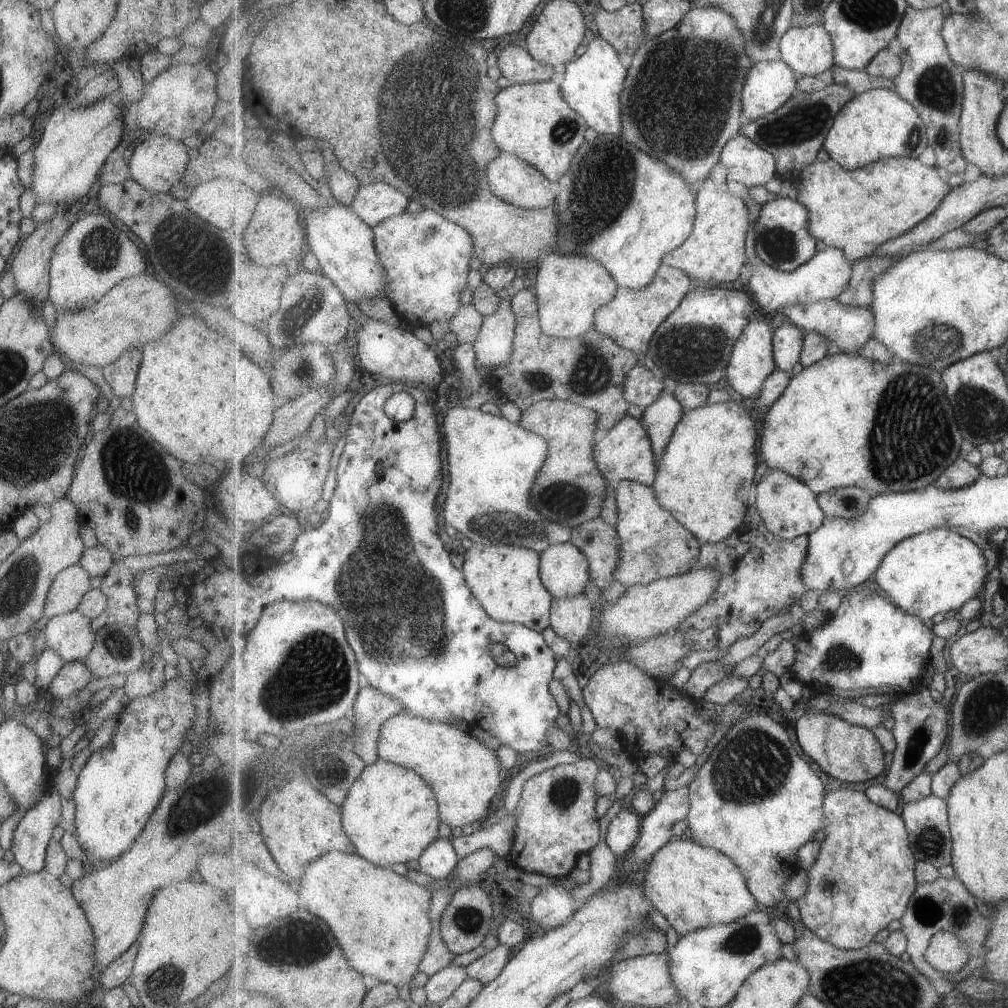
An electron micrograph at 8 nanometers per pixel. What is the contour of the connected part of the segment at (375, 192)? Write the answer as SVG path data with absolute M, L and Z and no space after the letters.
M376 180L360 185L351 207L369 226L376 227L386 218L405 213L409 200L402 190Z

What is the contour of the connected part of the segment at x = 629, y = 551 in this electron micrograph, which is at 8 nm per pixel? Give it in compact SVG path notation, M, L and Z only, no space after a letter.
M629 479L620 481L616 488L620 518L617 530L622 542L616 580L628 588L648 585L660 578L685 574L695 569L702 553L700 538L661 506L655 489Z

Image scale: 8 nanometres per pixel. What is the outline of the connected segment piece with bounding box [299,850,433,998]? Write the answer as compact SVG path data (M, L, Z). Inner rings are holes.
M340 850L329 851L311 862L299 881L303 884L301 896L307 898L309 910L323 918L331 926L331 930L335 930L335 936L339 938L353 968L357 968L361 974L376 977L380 982L394 984L401 996L407 998L409 984L419 971L423 954L427 952L429 934L433 930L433 920L429 916L431 890L427 886L411 882L405 876L399 876L391 867L383 868L364 856Z

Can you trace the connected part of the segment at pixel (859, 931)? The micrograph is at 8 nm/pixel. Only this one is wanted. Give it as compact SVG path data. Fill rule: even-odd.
M849 789L833 790L827 793L827 798L824 800L824 828L826 837L821 842L821 847L815 864L807 870L807 890L805 894L793 903L796 917L807 925L819 938L830 942L832 945L840 949L860 949L864 946L870 945L875 940L875 936L887 928L893 920L902 919L906 913L907 907L910 904L911 897L914 896L916 888L918 887L917 878L915 878L915 858L914 850L910 845L910 832L907 830L906 822L901 814L895 814L894 811L887 810L887 808L875 804L868 796L866 791L854 791Z

